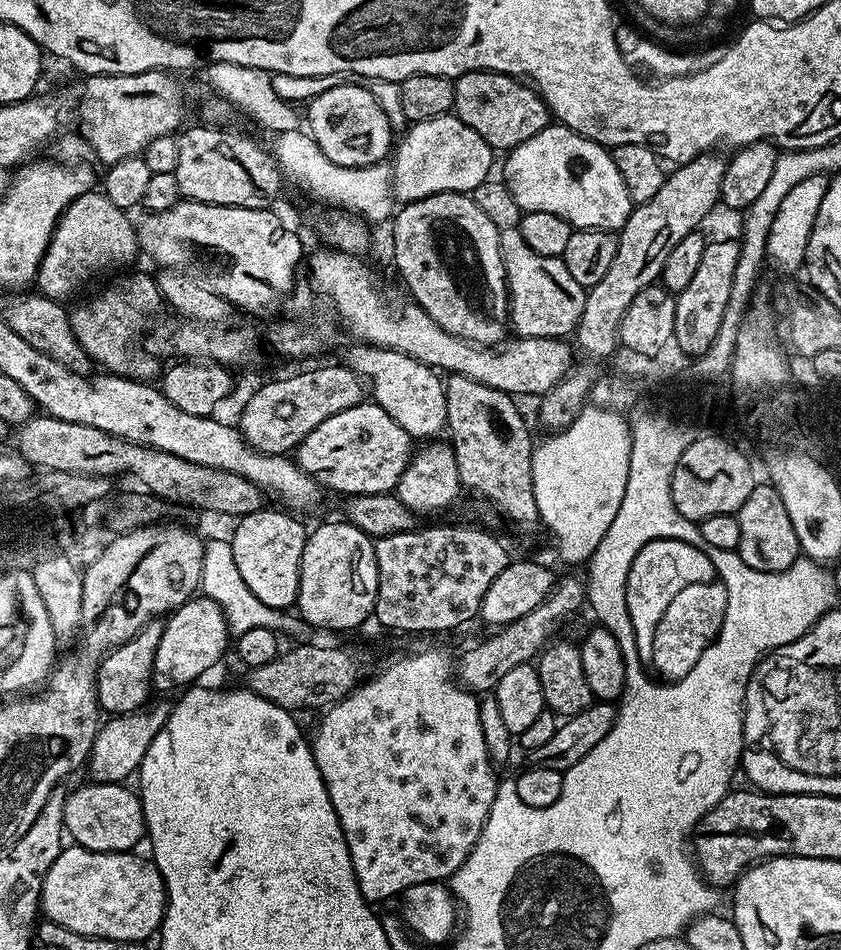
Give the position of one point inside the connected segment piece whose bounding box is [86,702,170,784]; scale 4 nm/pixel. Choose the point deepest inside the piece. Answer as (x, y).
(121, 742)

